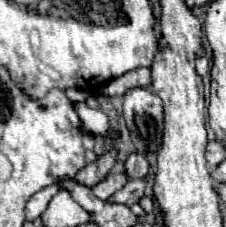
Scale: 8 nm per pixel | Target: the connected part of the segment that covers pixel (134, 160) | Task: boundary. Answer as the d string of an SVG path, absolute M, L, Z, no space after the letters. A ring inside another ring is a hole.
M141 152L129 154L129 158L125 160L125 174L127 174L127 180L145 178L147 172L149 172L149 162L147 162L145 154L141 154Z

